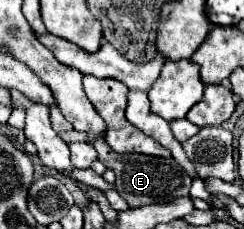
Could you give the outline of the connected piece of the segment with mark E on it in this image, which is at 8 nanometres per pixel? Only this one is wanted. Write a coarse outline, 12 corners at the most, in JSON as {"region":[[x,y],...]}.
{"region":[[96,145],[114,189],[142,207],[190,195],[190,175],[168,157]]}

